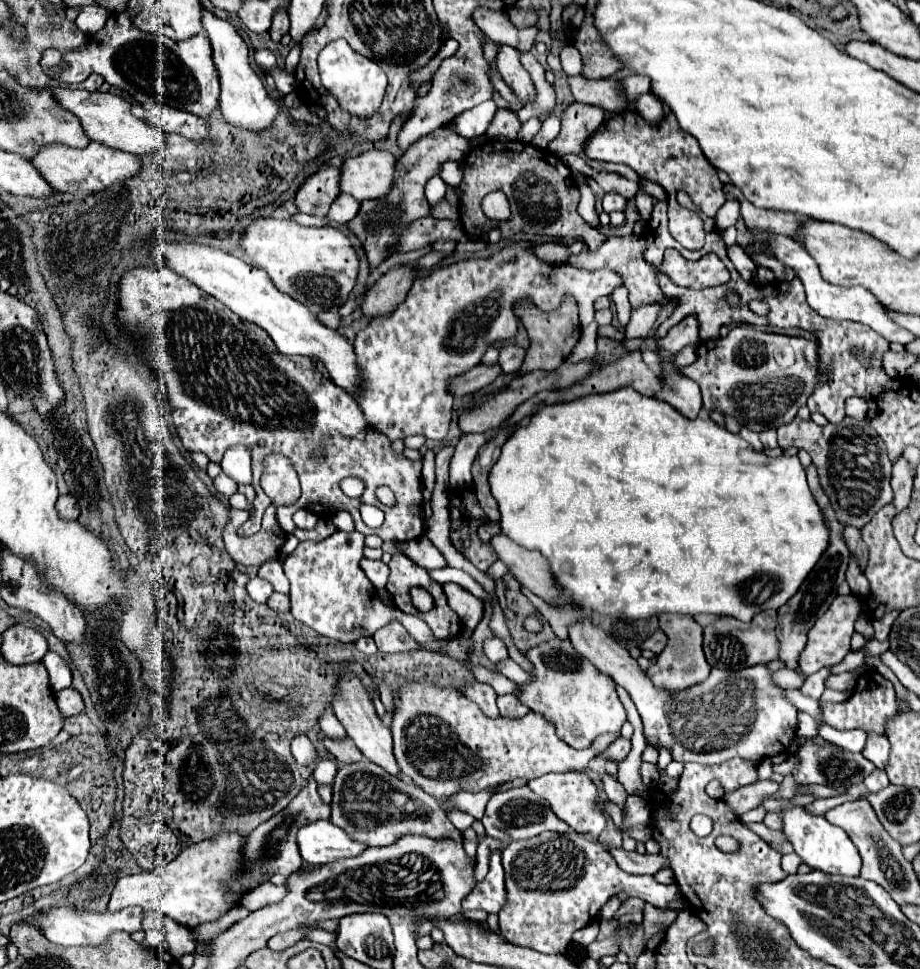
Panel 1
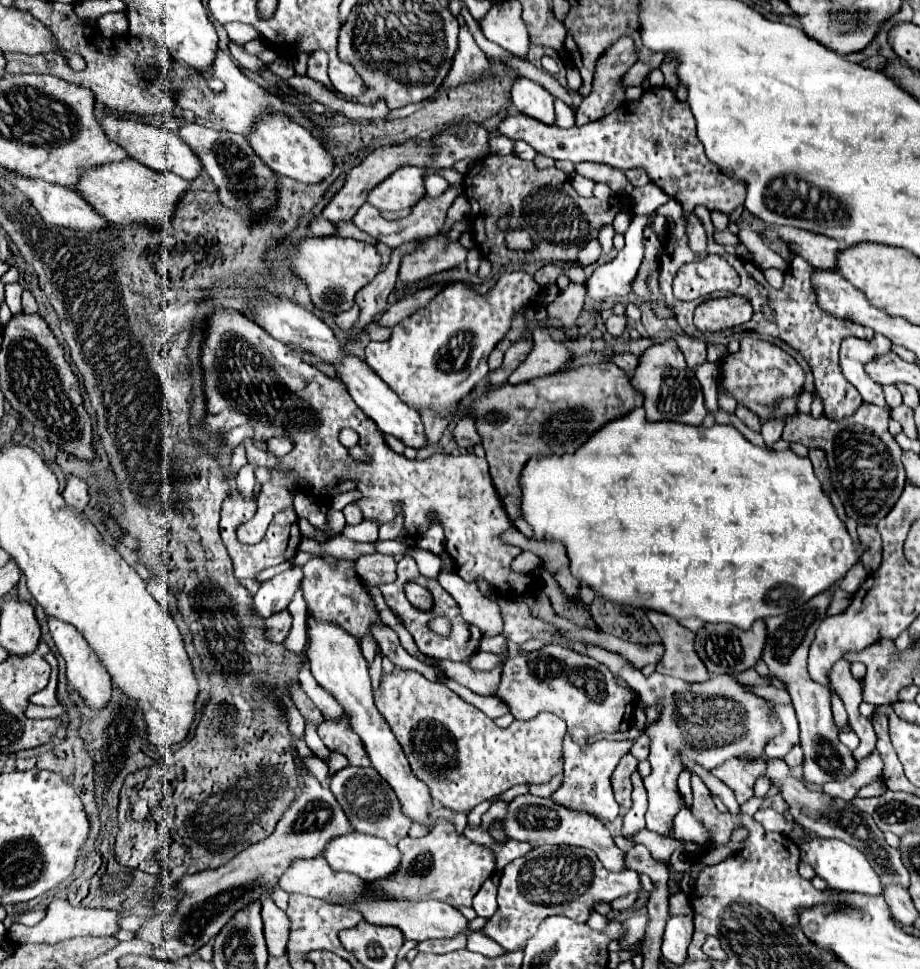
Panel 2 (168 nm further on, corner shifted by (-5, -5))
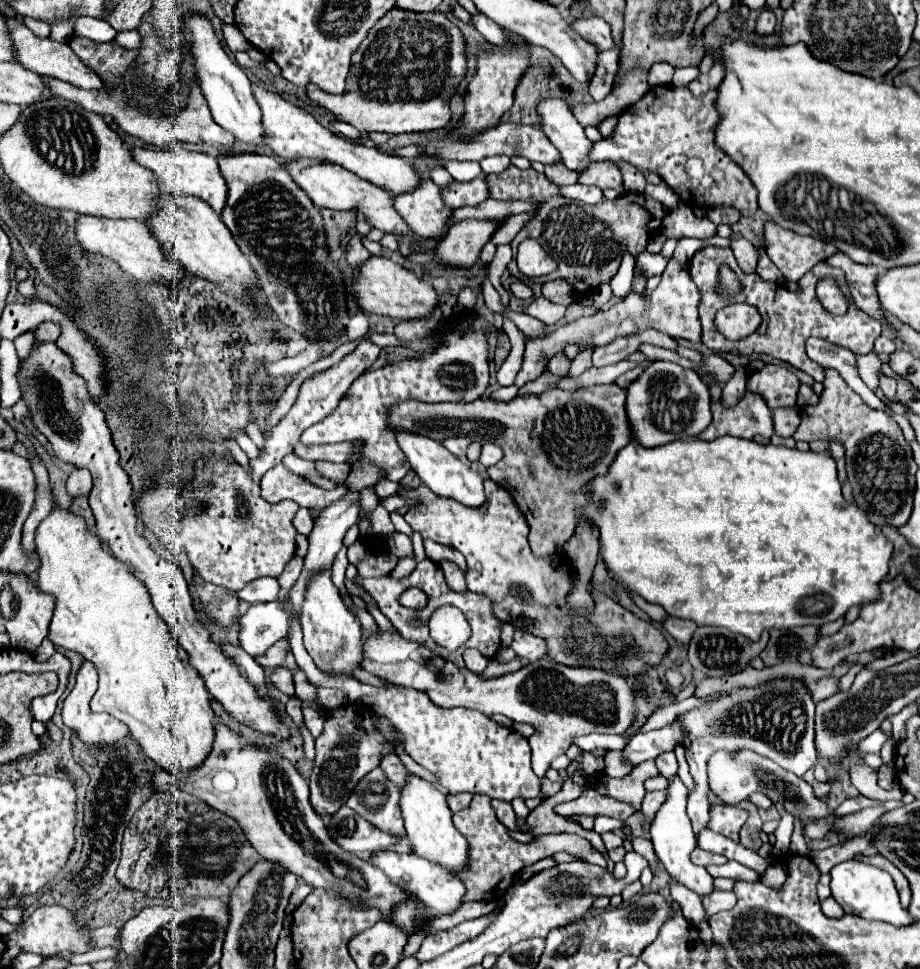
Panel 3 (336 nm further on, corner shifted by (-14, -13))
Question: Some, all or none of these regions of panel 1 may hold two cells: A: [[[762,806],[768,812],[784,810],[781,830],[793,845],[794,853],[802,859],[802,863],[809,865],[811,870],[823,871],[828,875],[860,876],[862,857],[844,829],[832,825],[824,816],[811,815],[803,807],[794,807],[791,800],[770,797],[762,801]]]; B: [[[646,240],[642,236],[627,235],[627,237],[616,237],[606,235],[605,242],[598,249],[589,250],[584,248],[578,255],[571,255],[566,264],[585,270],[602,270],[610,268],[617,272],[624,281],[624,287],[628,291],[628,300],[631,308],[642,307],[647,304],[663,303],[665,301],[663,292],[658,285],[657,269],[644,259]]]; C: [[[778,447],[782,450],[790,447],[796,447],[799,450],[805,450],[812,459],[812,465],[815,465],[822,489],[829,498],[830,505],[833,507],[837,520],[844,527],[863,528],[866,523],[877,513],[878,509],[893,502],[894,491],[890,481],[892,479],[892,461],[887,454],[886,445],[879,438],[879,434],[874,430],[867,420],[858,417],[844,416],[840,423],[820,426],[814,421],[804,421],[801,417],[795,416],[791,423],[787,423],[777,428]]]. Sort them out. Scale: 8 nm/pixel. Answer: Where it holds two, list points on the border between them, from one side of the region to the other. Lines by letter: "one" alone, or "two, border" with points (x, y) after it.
A: one
B: one
C: one

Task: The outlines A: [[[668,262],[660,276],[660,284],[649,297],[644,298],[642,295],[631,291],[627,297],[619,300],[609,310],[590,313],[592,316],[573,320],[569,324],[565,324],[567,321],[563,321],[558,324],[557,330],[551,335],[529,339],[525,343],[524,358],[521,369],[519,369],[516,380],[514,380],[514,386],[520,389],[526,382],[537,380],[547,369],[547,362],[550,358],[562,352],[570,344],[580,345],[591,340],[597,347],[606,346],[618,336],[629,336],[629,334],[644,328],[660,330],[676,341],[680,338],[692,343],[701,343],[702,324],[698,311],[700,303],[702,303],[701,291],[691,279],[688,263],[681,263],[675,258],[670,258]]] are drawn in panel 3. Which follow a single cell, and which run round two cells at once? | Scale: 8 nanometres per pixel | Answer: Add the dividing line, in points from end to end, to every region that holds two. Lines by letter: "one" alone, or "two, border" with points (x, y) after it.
A: one

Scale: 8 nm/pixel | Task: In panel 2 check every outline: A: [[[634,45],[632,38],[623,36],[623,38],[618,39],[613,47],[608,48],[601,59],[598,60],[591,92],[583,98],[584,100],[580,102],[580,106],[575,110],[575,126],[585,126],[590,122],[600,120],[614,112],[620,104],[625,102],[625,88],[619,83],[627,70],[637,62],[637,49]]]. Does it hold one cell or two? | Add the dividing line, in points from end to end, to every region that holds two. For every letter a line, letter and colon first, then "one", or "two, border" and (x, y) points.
A: one

